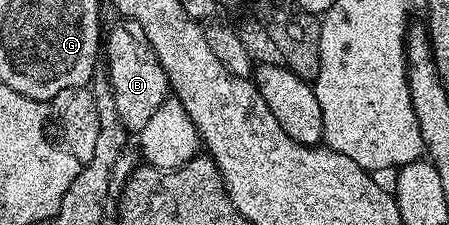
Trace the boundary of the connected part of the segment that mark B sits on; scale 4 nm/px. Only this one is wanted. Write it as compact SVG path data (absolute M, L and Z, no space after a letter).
M128 18L116 21L116 26L105 34L105 77L111 83L115 111L128 132L138 132L149 124L157 108L169 97L167 77L145 36L141 24Z

